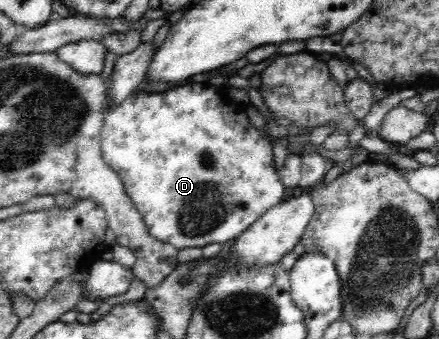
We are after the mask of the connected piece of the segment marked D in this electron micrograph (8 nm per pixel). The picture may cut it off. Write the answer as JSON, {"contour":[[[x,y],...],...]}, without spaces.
{"contour":[[[190,83],[179,85],[161,92],[146,92],[145,89],[134,91],[128,99],[125,99],[116,109],[110,110],[104,119],[103,131],[101,134],[101,153],[104,162],[107,163],[123,182],[124,191],[133,202],[134,208],[138,210],[144,226],[150,232],[150,236],[168,242],[177,250],[186,247],[204,247],[209,243],[226,243],[230,239],[244,233],[248,226],[251,226],[266,210],[272,206],[284,203],[283,197],[285,188],[279,178],[279,172],[274,164],[274,153],[271,143],[263,138],[258,130],[252,127],[247,115],[244,113],[244,106],[233,103],[227,98],[227,93],[216,92],[209,84]]]}

